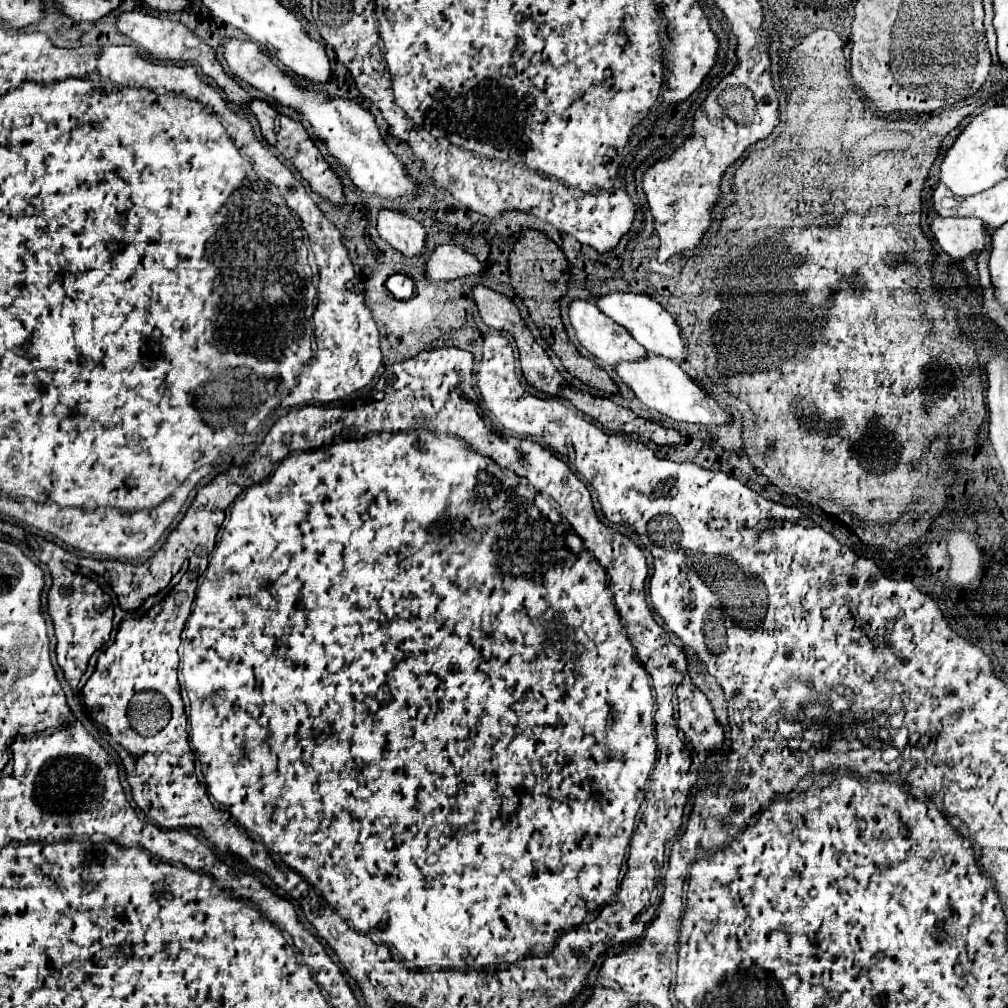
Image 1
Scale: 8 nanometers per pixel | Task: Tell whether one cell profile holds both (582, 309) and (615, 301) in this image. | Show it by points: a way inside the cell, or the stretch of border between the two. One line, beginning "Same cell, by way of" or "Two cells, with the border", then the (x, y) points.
Two cells, with the border (594, 300), (600, 312), (603, 312), (608, 318), (620, 324), (620, 326), (624, 326), (632, 335), (632, 338), (635, 338), (644, 346), (647, 352)

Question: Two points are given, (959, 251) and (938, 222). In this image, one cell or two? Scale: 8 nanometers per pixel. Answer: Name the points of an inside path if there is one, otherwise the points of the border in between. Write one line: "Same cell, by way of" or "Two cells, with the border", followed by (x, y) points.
Same cell, by way of (947, 236)

